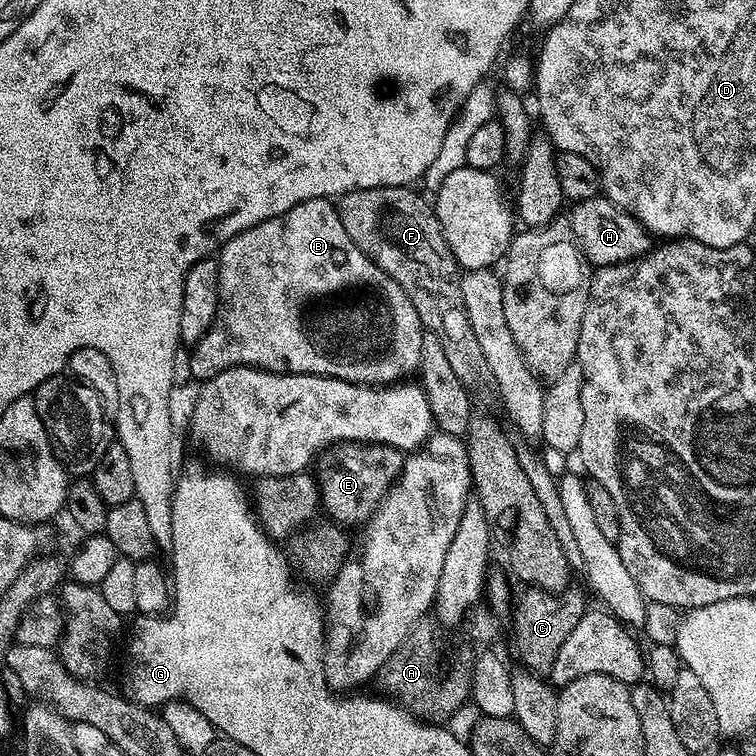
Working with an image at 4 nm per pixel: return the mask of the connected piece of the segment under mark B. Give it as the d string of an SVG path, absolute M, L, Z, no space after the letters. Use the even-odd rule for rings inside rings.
M331 199L307 200L298 202L286 214L278 214L274 218L266 218L266 222L258 222L258 226L250 226L250 230L242 230L234 238L224 243L218 253L220 266L220 301L214 322L210 330L206 330L204 337L197 344L191 345L192 357L188 360L188 372L203 382L222 374L227 368L261 368L267 372L293 372L294 374L314 374L315 376L329 376L345 380L351 384L371 384L383 386L404 382L408 376L417 371L422 354L422 338L425 334L424 323L418 318L418 310L410 302L410 298L382 269L376 265L365 252L354 246L354 238L346 234L346 226L342 226L340 209Z

